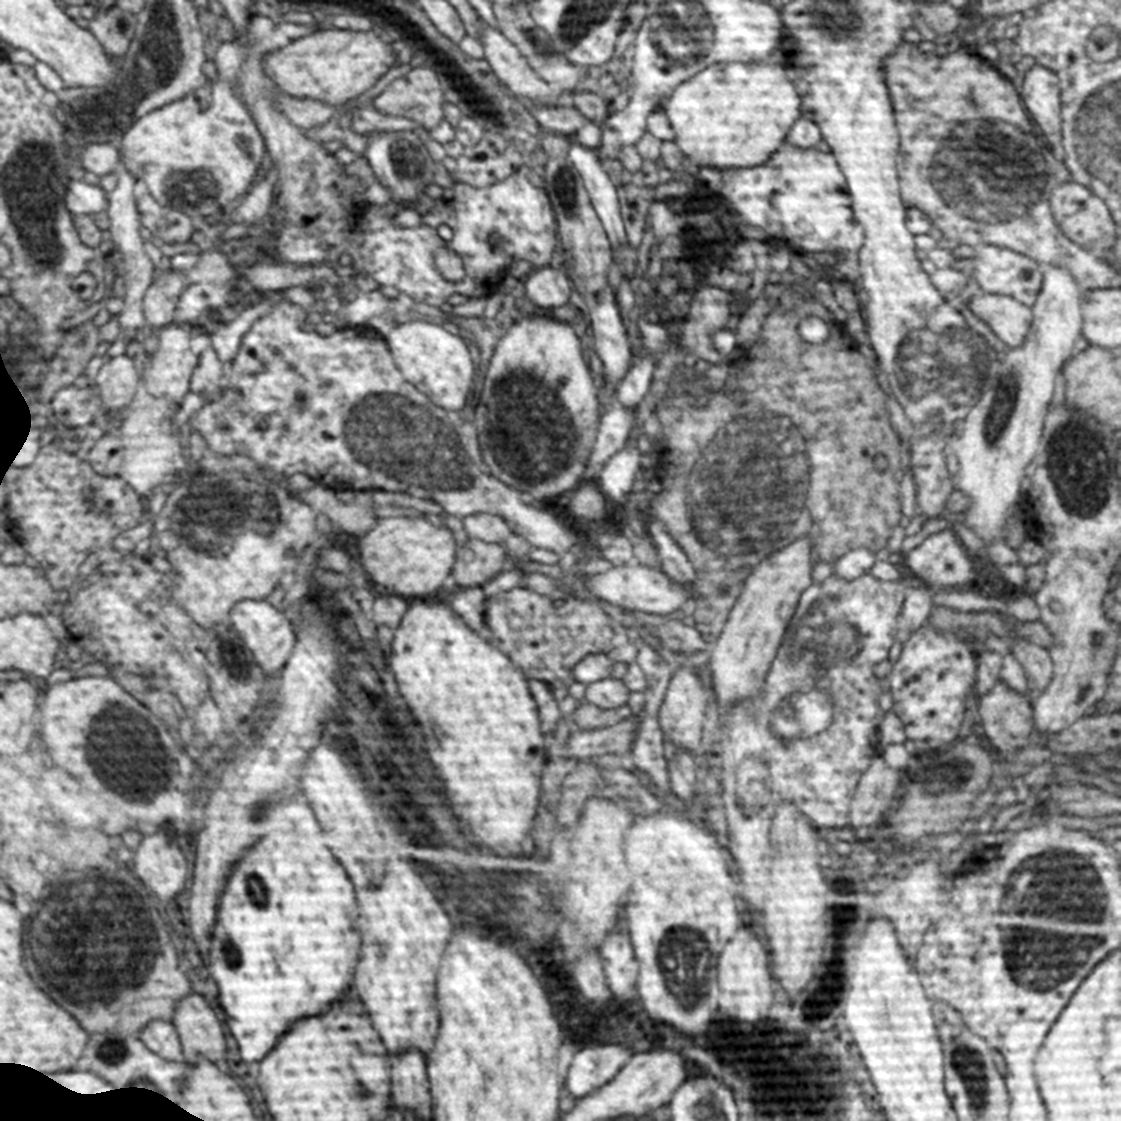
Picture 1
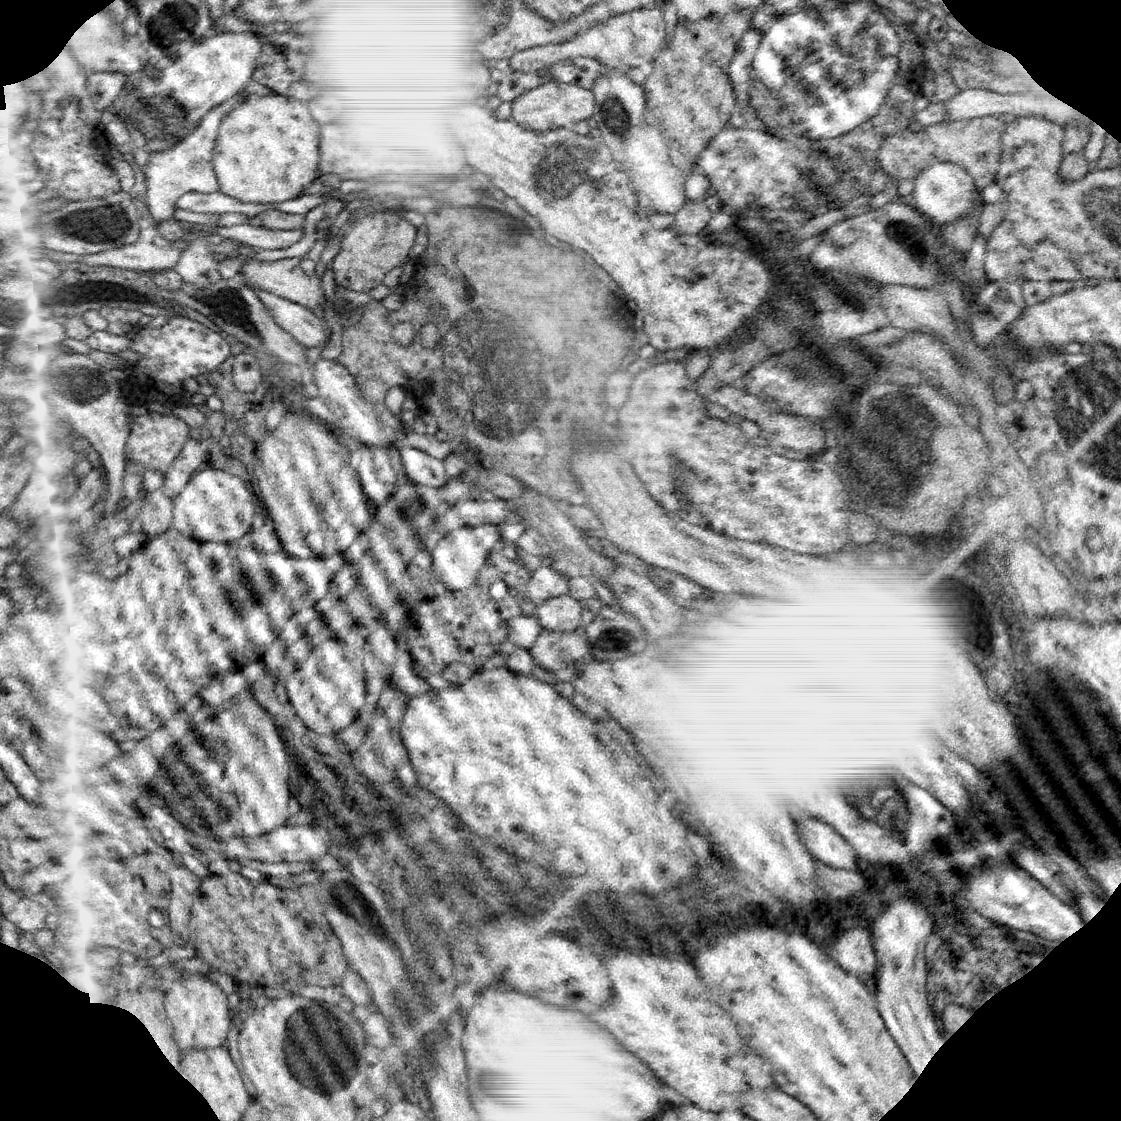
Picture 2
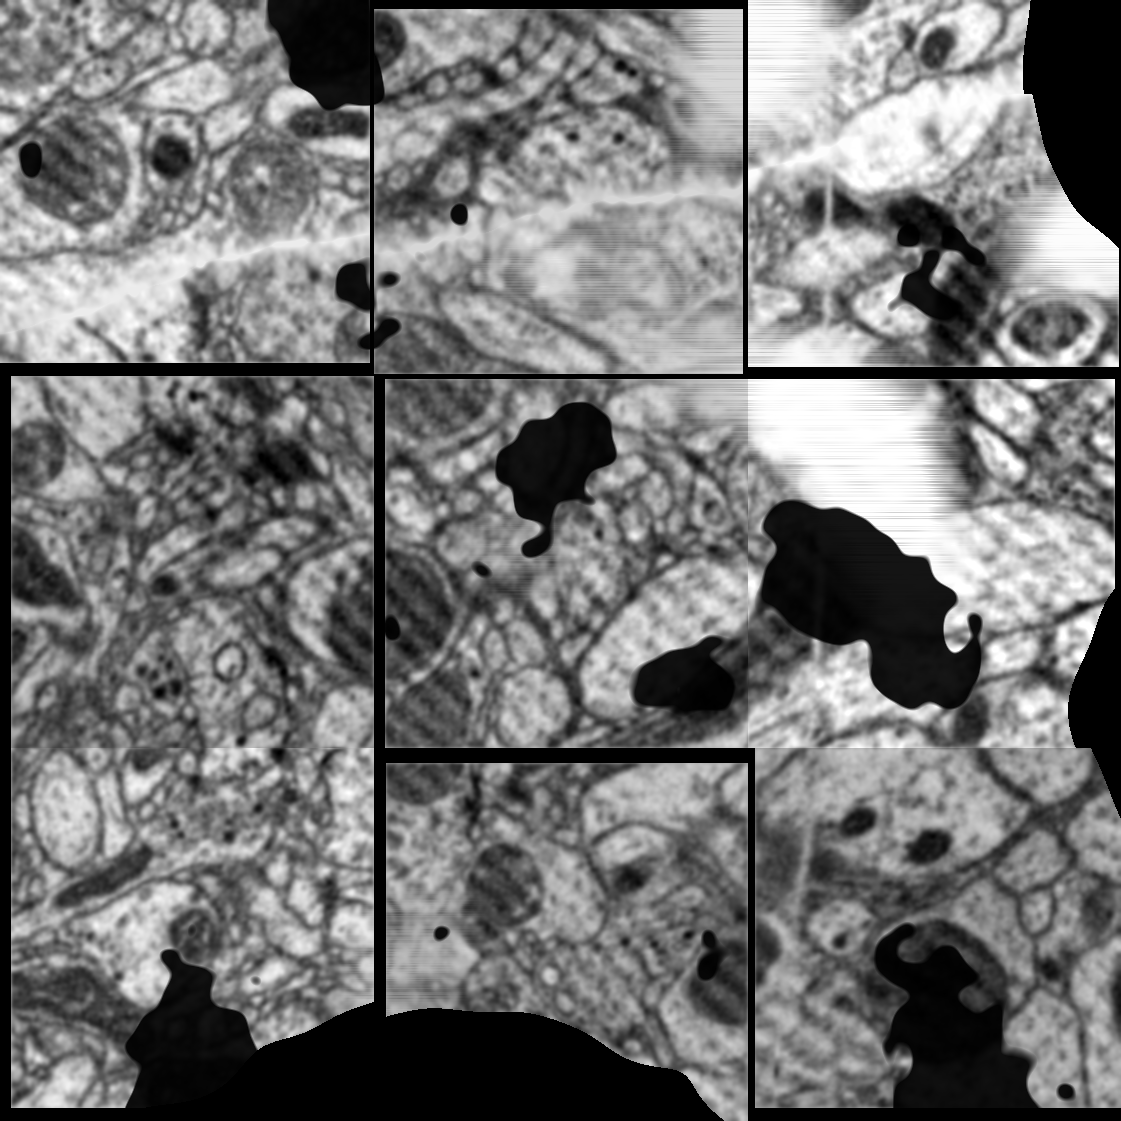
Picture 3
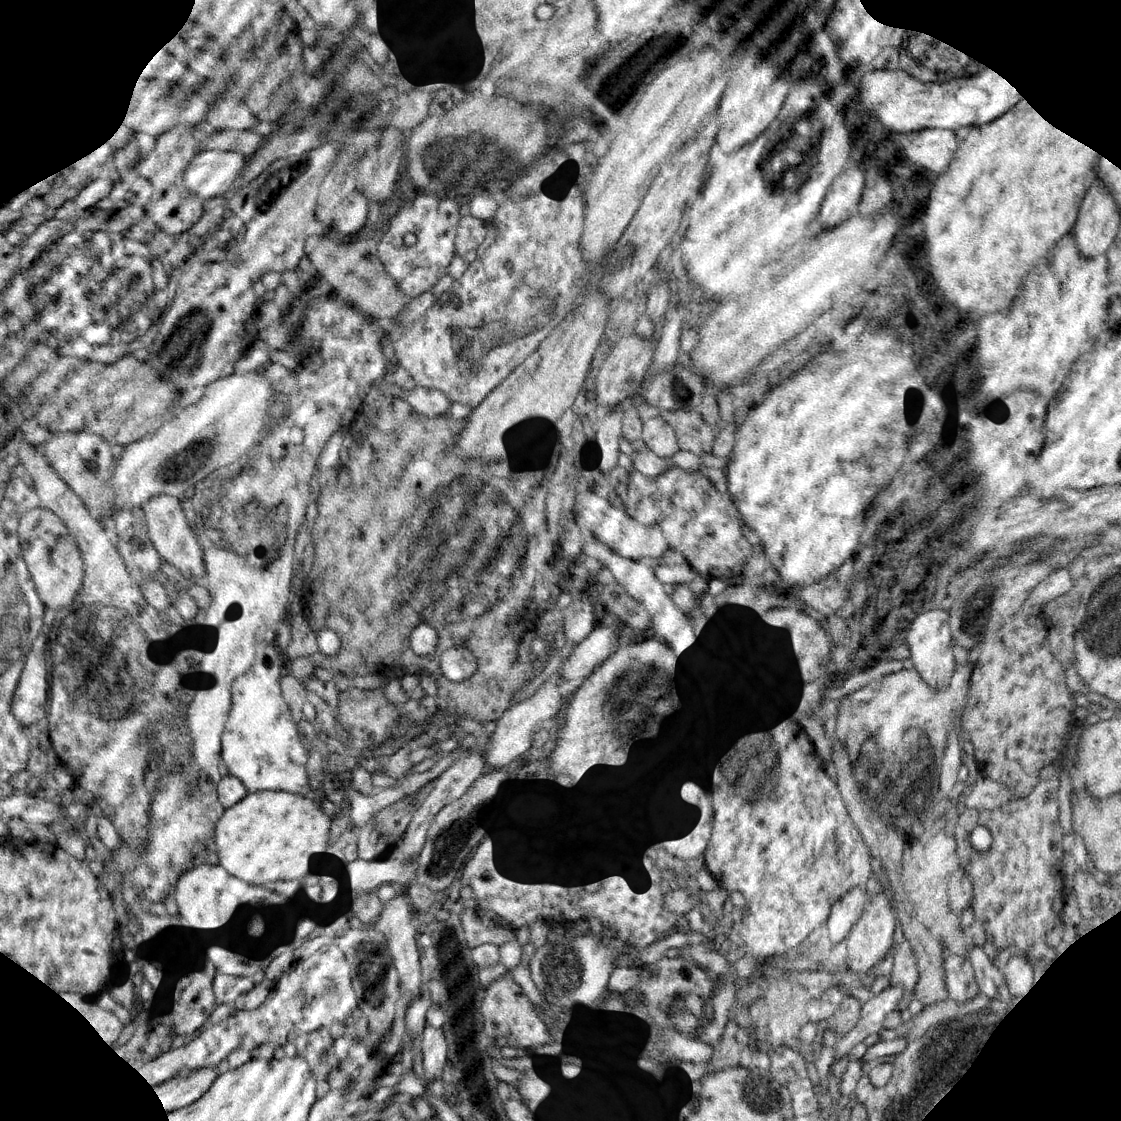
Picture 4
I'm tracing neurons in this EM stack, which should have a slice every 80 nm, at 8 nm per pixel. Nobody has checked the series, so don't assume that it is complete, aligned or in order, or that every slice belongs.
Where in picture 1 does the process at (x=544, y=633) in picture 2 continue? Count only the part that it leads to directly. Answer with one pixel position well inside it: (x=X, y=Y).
(x=586, y=717)

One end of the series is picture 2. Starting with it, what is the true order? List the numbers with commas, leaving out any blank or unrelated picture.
2, 4, 1, 3

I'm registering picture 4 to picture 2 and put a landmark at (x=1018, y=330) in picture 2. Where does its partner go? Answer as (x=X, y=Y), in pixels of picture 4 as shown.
(x=358, y=74)

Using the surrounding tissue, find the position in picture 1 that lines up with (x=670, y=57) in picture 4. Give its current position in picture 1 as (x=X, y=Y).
(x=826, y=980)

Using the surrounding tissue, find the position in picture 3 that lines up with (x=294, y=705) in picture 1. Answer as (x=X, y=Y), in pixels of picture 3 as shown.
(x=687, y=817)

